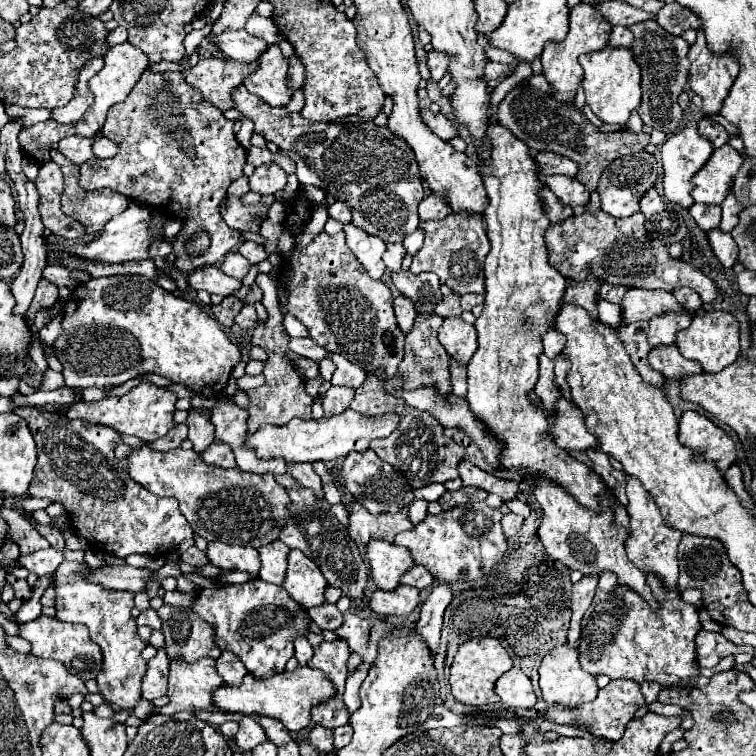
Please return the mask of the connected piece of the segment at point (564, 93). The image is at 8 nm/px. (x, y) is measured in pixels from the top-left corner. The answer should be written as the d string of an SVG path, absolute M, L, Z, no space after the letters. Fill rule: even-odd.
M579 2L571 10L571 24L569 26L571 28L569 28L569 34L565 36L565 40L561 40L561 42L547 42L545 44L545 50L541 54L543 76L553 86L555 100L561 100L561 102L573 102L575 92L579 88L579 82L583 80L583 72L581 72L581 64L579 64L577 56L605 48L609 44L609 34L611 34L611 28L613 28L597 12L597 8L593 4L585 4L585 2Z

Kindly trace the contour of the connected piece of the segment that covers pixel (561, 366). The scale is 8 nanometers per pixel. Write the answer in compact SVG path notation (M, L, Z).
M560 353L555 360L555 367L554 367L555 382L561 388L562 395L568 401L573 402L571 396L571 389L566 381L567 372L570 367L571 367L571 363L569 362L569 360L563 358L563 354Z

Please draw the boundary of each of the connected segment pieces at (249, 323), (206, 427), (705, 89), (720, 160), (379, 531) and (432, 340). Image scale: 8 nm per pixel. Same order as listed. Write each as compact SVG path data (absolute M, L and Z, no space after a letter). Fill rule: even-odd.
M245 304L241 308L241 312L235 316L235 324L241 330L251 330L257 324L257 312L255 312L255 308L251 304Z
M189 412L187 426L189 426L189 440L193 442L195 452L203 452L207 444L215 440L215 428L205 414Z
M701 28L697 30L697 42L689 48L689 86L691 90L701 96L703 100L703 114L707 118L721 112L721 104L727 98L737 72L739 64L733 56L713 56L705 44L705 36L701 36Z
M729 144L717 148L697 176L693 176L693 200L701 204L721 204L729 194L741 164L743 156L735 148Z
M355 502L349 506L349 520L351 520L349 536L361 544L367 544L371 538L393 542L393 538L399 532L413 528L413 524L409 524L409 518L407 518L407 508L401 510L397 516L391 516L391 514L373 516L367 512L363 504Z
M419 314L415 318L413 330L405 340L405 358L399 364L399 374L405 380L405 388L417 388L421 384L431 384L433 380L439 384L439 392L451 392L451 376L449 376L449 354L437 340L437 332L441 328L443 318L439 314Z

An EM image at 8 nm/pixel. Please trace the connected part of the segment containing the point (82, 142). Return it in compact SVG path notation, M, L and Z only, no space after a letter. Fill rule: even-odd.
M65 136L59 144L59 150L69 158L73 160L75 164L83 164L85 160L89 160L93 156L93 150L91 150L91 138L79 138L79 136Z

